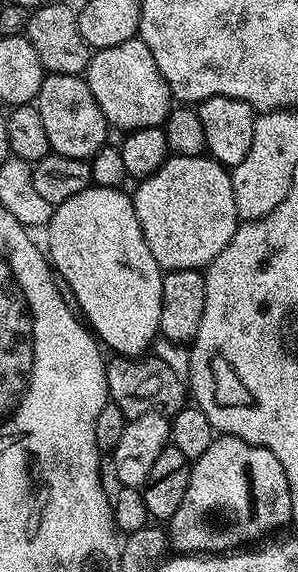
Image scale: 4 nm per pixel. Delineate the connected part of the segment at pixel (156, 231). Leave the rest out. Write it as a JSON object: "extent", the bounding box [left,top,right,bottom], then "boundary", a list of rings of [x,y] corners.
{"extent":[131,156,238,272],"boundary":[[[172,156],[131,195],[146,244],[168,272],[207,267],[230,244],[238,219],[231,173],[211,156]]]}

